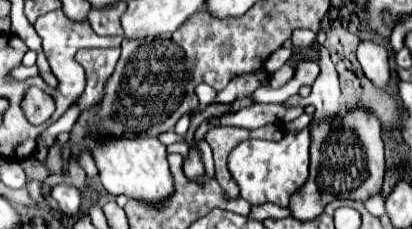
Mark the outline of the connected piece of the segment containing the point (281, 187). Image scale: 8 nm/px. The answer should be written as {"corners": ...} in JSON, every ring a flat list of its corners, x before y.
{"corners":[[309,127,287,133,281,141,247,139,239,143,229,155,229,171,241,187,241,197,251,205,275,203,279,207,289,205,289,197,307,181,309,175]]}

